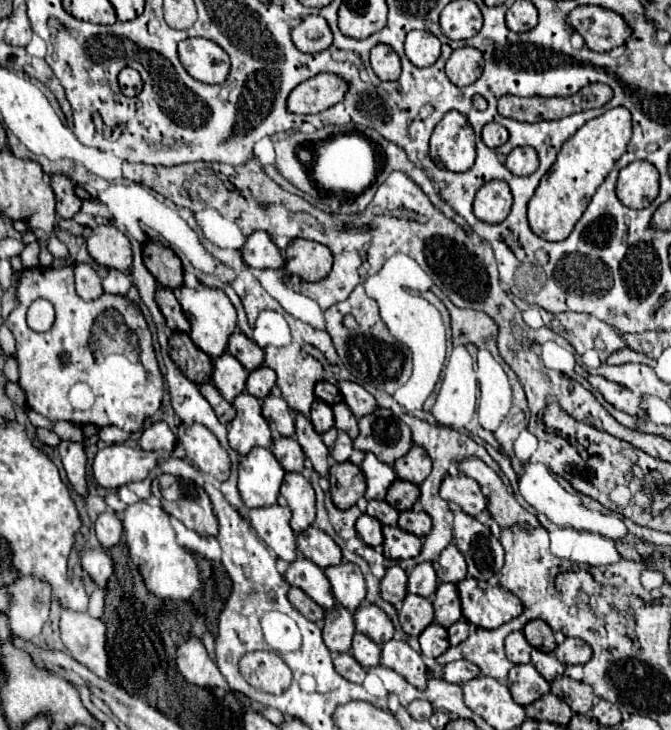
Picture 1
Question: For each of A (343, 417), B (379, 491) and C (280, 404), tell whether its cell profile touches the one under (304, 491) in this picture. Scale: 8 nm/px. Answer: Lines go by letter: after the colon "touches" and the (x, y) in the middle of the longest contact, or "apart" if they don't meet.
A: apart
B: apart
C: apart

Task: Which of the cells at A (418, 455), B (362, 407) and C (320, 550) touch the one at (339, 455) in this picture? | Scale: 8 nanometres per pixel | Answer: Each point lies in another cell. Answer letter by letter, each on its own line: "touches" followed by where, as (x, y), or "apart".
A: apart
B: apart
C: apart

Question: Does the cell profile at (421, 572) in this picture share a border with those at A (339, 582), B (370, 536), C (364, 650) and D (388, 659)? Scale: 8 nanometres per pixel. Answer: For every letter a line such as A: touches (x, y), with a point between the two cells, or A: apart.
A: apart
B: apart
C: apart
D: apart

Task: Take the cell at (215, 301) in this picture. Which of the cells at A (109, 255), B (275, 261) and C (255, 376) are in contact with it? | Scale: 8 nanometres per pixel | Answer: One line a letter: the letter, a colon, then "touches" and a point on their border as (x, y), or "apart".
A: apart
B: apart
C: apart

